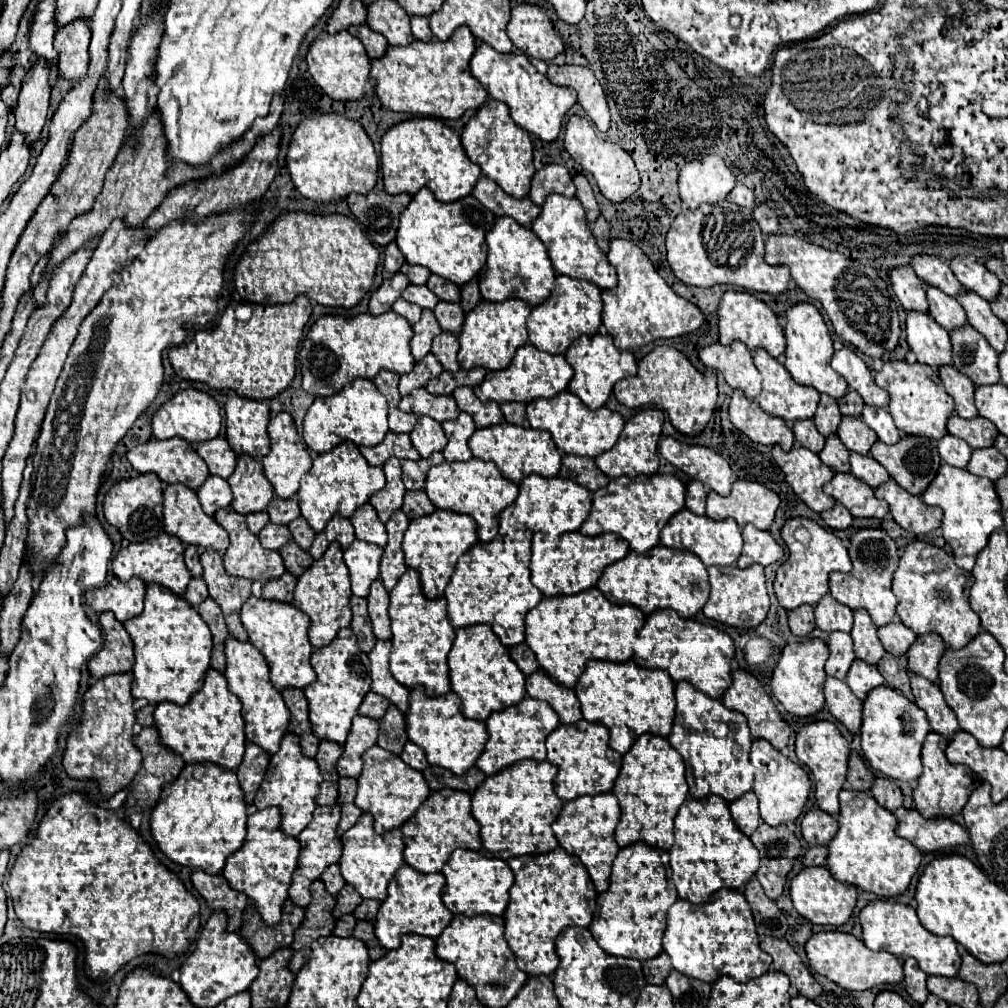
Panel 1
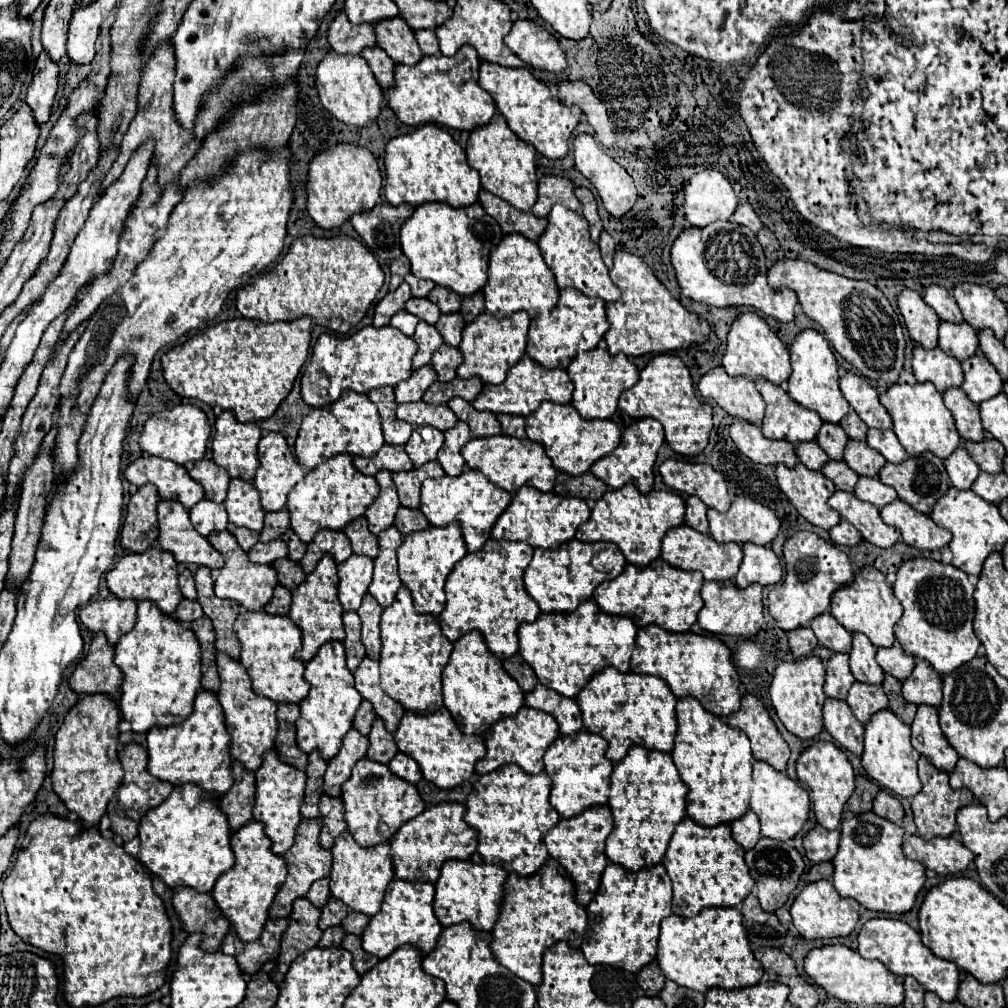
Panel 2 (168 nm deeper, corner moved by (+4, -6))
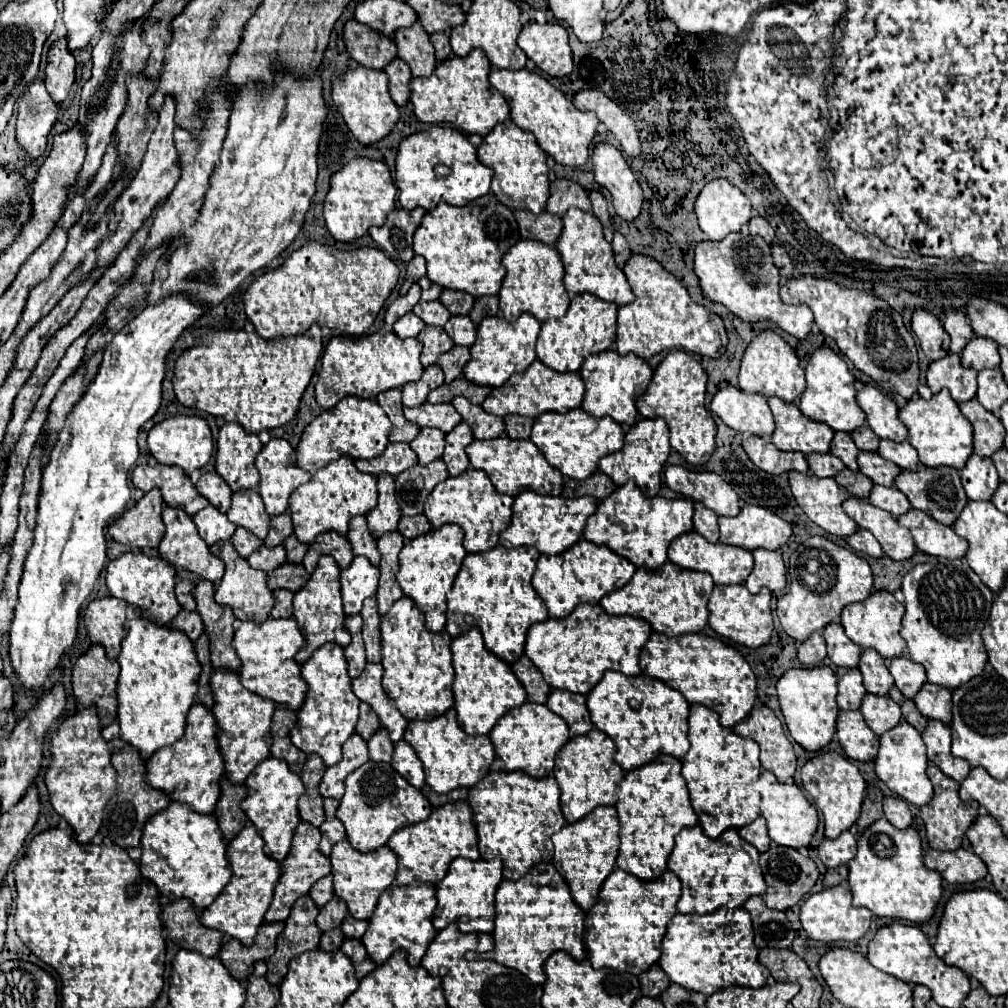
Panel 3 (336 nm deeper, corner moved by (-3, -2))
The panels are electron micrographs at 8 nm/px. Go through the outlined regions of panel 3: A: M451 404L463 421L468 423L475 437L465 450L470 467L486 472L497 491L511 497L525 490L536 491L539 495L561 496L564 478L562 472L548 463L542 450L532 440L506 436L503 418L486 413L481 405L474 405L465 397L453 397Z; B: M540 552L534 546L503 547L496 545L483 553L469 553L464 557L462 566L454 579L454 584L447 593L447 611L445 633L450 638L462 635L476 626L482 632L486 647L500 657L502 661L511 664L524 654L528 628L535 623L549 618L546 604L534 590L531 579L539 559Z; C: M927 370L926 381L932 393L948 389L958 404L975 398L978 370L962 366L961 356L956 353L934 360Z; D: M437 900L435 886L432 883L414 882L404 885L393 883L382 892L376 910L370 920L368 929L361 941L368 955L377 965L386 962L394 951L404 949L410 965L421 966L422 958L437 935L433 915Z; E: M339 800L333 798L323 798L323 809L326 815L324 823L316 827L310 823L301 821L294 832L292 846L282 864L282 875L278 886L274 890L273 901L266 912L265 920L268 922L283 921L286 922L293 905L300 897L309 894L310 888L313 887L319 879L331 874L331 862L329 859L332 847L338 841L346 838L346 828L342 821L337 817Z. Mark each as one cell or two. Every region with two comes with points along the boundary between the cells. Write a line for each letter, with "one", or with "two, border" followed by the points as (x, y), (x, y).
A: two, border (504, 434), (490, 439), (475, 438)
B: one
C: one
D: one
E: two, border (319, 827), (321, 839), (318, 848), (323, 854), (328, 856)

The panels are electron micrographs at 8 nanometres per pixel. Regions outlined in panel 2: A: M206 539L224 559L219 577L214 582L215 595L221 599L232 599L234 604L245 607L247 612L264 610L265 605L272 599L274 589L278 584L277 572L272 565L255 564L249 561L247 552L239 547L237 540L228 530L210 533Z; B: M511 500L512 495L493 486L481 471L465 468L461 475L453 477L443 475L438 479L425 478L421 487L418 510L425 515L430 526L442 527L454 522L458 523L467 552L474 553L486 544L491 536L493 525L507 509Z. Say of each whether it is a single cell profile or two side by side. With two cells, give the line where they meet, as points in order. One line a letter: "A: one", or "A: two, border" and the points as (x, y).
A: one
B: one

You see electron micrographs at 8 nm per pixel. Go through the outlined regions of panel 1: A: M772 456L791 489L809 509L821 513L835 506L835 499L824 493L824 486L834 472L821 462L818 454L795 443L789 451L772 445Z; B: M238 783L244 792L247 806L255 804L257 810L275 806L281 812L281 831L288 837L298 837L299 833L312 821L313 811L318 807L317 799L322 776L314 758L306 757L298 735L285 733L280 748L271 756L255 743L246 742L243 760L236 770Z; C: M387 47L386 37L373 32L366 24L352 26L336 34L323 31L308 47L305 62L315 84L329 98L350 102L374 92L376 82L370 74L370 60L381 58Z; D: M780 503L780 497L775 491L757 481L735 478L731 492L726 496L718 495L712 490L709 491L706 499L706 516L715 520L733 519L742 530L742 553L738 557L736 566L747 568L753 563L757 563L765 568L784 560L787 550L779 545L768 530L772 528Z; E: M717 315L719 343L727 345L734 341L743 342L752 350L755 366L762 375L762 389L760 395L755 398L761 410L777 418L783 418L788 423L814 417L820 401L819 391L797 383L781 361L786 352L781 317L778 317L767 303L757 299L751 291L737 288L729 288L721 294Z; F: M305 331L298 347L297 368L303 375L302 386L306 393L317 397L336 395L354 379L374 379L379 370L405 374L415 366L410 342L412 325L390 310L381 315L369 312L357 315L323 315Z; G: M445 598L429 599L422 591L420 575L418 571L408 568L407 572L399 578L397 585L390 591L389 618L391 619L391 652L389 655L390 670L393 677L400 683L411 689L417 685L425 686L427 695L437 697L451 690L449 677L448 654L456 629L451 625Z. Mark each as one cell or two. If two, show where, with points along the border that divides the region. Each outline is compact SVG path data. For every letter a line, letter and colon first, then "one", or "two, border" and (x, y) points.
A: one
B: two, border (272, 756), (268, 761), (253, 802)
C: two, border (349, 29), (362, 44), (370, 59)
D: two, border (740, 528), (746, 525), (754, 525), (758, 529), (767, 530)
E: two, border (752, 350), (760, 346), (774, 357), (780, 359)
F: one
G: one

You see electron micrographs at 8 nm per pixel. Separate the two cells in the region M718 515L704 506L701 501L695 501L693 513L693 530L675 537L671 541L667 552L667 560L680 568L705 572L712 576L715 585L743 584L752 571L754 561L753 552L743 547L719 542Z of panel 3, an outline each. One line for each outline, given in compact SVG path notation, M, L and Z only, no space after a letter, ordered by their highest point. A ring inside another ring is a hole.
M695 501L693 513L693 530L712 543L719 542L718 515L704 506L701 501Z
M694 530L683 533L683 535L679 535L671 541L667 552L667 560L679 565L680 568L693 570L693 572L709 573L715 585L743 584L754 565L753 552L749 549L722 542L712 543Z

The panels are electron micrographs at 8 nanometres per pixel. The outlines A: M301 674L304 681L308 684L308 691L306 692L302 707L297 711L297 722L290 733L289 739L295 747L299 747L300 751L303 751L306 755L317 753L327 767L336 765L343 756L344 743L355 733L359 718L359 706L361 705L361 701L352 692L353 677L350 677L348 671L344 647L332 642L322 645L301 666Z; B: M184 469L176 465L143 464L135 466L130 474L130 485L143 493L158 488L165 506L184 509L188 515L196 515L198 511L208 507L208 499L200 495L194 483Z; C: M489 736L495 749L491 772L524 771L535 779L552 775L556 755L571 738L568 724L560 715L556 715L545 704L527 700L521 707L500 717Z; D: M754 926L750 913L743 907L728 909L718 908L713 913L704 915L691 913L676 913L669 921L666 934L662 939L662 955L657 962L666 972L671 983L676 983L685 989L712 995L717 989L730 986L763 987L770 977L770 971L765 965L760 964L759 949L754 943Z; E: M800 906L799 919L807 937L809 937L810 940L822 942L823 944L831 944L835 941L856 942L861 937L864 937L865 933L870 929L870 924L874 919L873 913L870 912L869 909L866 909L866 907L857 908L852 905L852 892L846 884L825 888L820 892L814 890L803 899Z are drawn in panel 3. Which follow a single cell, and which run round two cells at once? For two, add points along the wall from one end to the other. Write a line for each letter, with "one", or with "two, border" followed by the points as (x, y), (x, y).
A: one
B: one
C: one
D: one
E: one

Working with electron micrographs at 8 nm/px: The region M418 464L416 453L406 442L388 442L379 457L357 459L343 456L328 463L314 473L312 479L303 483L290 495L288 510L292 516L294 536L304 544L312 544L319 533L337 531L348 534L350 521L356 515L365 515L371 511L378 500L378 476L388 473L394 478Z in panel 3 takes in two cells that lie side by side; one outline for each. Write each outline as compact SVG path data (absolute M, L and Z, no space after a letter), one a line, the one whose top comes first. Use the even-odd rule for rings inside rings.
M388 442L388 446L379 457L355 460L356 468L364 473L372 476L388 473L394 478L416 464L418 464L418 457L406 442Z
M343 456L328 463L290 495L288 510L294 525L293 535L304 544L312 544L319 533L326 531L337 531L346 536L352 518L366 516L377 505L377 484L378 476L360 471L352 457Z

